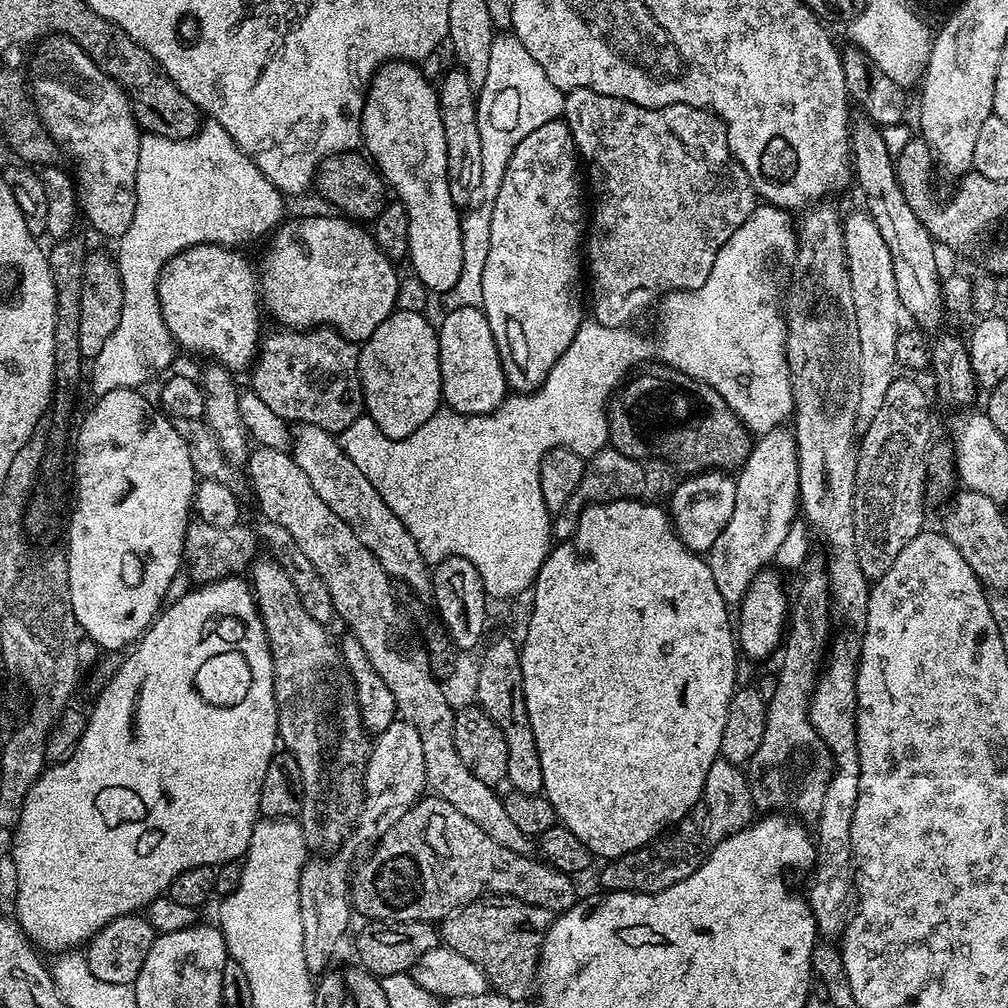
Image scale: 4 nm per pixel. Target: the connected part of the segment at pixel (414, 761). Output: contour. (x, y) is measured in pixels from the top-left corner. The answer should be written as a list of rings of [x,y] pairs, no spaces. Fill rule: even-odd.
[[[394,719],[384,732],[375,737],[368,773],[365,776],[365,791],[370,794],[392,792],[392,801],[389,802],[388,808],[396,812],[395,814],[400,814],[411,809],[425,795],[427,782],[422,738],[418,730],[411,720]]]

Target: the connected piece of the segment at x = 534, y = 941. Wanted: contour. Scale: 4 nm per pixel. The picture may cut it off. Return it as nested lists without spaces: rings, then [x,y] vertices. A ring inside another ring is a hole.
[[[477,902],[452,913],[443,921],[442,940],[447,947],[453,948],[462,958],[470,958],[489,977],[491,985],[500,995],[511,1000],[529,999],[532,988],[537,987],[541,964],[542,934],[548,931],[550,916],[545,909],[534,908],[519,902]]]

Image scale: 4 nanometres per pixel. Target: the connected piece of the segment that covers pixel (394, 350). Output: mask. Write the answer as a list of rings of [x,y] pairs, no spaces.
[[[397,309],[359,349],[364,410],[387,440],[407,438],[441,407],[442,378],[435,325],[421,312]]]

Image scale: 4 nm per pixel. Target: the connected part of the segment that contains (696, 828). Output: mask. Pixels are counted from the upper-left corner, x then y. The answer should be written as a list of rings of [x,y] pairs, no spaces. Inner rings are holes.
[[[697,806],[689,815],[660,833],[636,852],[609,860],[600,872],[600,884],[605,893],[614,892],[661,892],[694,874],[704,862],[706,855],[706,837],[704,835],[704,810]]]

